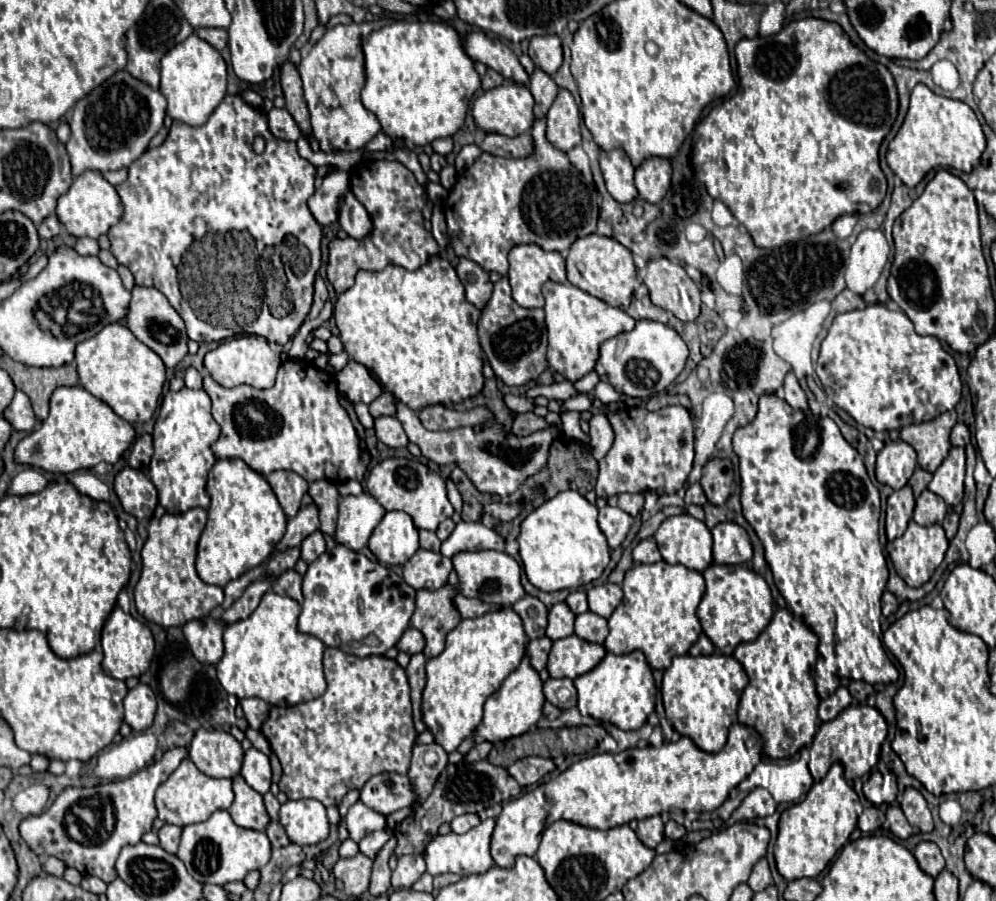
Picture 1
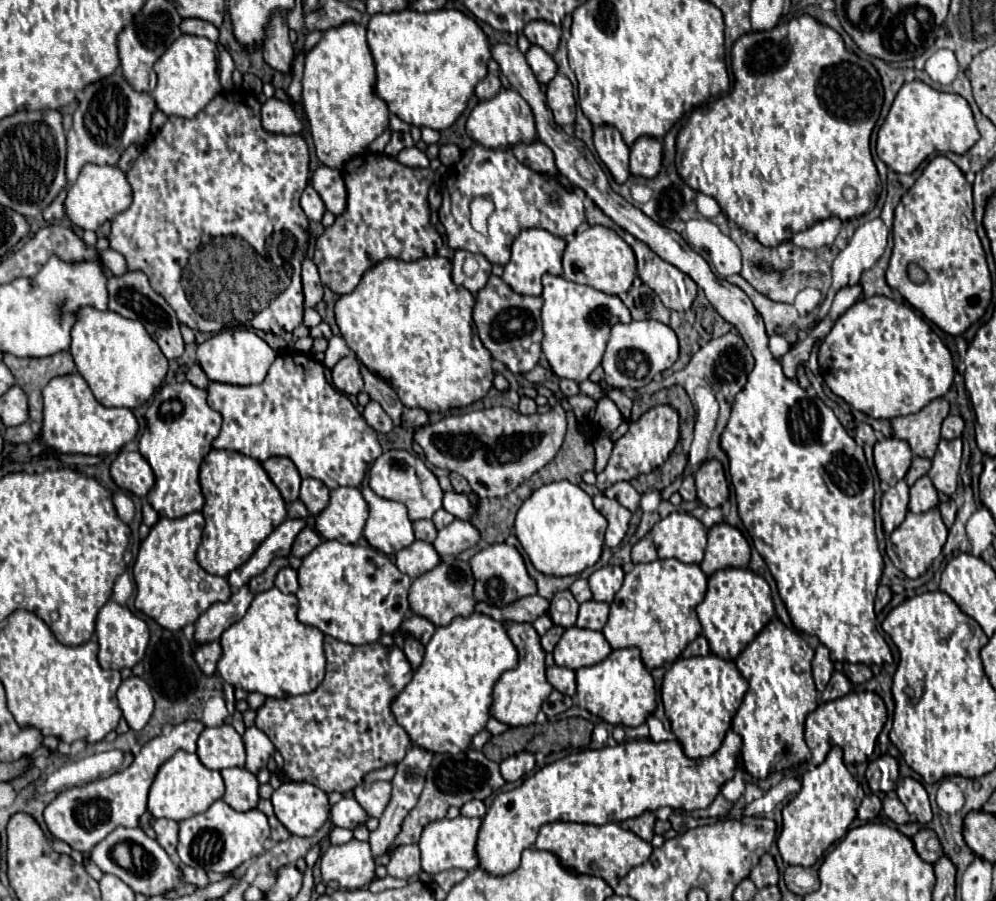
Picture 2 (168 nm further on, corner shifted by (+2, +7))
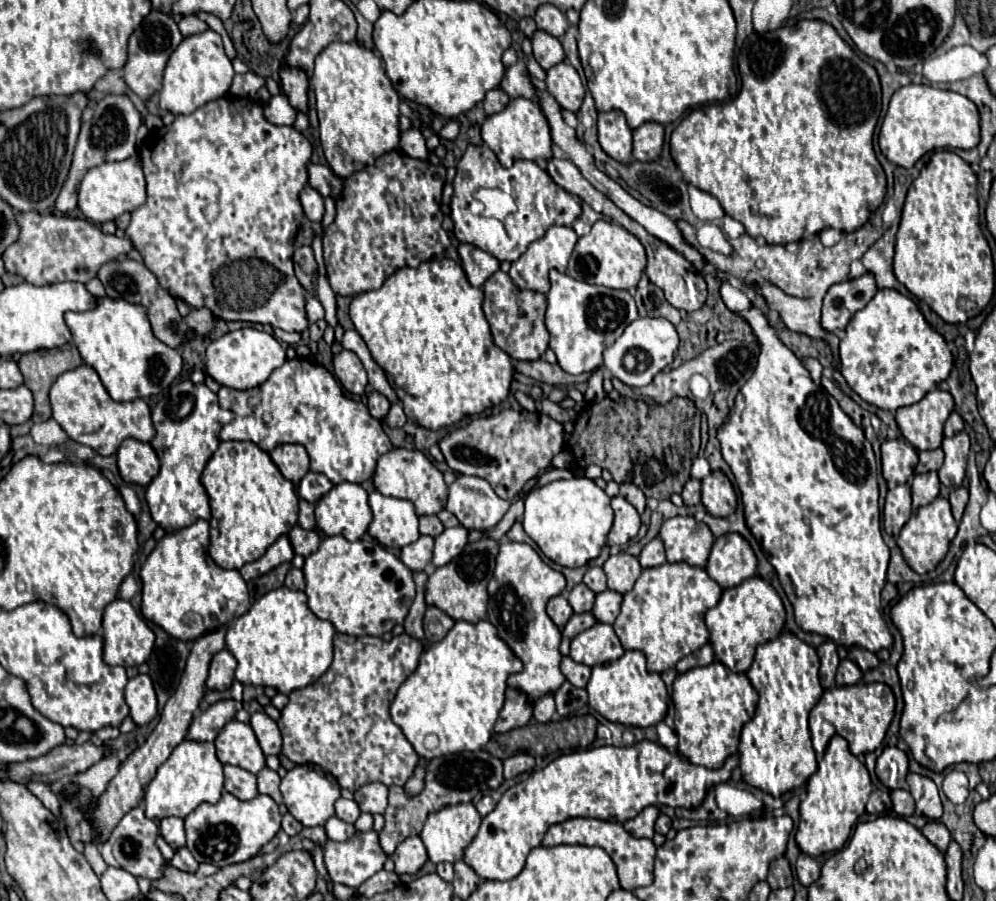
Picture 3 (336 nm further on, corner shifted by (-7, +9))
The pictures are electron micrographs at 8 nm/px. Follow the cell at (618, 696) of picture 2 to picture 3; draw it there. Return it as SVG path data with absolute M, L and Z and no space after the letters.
M626 651L620 659L592 667L592 677L586 685L590 707L612 723L626 727L650 727L664 719L668 709L668 693L660 673L646 669L646 657L642 651Z

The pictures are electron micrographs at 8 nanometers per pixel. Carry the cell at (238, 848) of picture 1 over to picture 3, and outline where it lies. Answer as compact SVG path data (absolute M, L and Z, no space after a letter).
M224 791L216 805L204 803L184 819L188 837L186 847L198 863L210 863L222 869L252 859L260 847L272 841L280 831L280 819L282 815L278 813L278 805L268 795L256 795L252 801L240 801Z

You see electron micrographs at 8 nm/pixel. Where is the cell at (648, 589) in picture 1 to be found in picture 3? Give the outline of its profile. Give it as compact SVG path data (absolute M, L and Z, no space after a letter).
M684 561L648 567L634 587L624 593L622 611L614 621L614 631L624 649L642 651L648 659L648 669L662 673L708 643L710 633L704 623L704 613L718 603L720 595L722 587L710 579L702 567L692 567Z

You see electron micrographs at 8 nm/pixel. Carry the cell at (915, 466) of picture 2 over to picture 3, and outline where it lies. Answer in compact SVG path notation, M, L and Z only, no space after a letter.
M934 449L934 451L920 451L920 463L916 465L916 475L920 473L928 473L928 471L938 471L942 465L944 453L942 449Z

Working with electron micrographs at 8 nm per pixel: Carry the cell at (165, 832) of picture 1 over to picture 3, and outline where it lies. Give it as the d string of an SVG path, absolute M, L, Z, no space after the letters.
M166 817L160 821L160 833L168 841L168 845L178 851L180 847L186 845L186 831L184 831L184 821L178 817Z

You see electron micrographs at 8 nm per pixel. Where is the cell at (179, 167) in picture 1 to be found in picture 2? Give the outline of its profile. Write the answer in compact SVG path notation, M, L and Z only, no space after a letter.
M223 91L223 95L219 93L193 119L169 117L165 121L165 125L159 129L159 133L153 137L153 141L149 141L145 145L145 149L137 157L135 165L127 171L127 177L129 177L129 183L133 187L133 203L131 203L131 207L127 211L119 213L113 219L109 245L111 245L111 249L119 251L125 257L127 267L131 271L139 269L149 277L151 287L173 307L173 311L177 313L181 323L185 323L191 329L217 333L223 327L241 325L241 315L251 315L251 327L253 329L267 331L267 333L273 333L273 335L291 333L295 327L299 327L303 323L301 261L305 259L305 251L307 251L309 221L307 221L303 209L299 207L299 197L301 197L303 189L309 183L309 149L307 149L307 143L305 143L305 139L301 135L275 135L275 133L265 131L261 127L259 101L251 93L247 93L247 91Z

